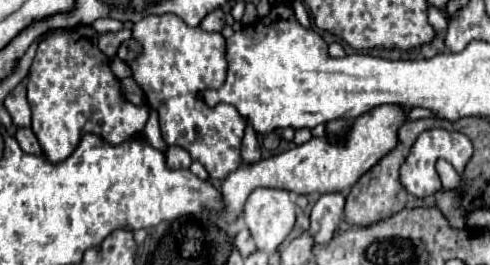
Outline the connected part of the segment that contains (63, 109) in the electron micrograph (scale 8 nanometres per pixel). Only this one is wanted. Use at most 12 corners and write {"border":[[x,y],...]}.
{"border":[[93,27],[39,43],[27,79],[51,163],[85,133],[117,145],[149,107],[125,99]]}

